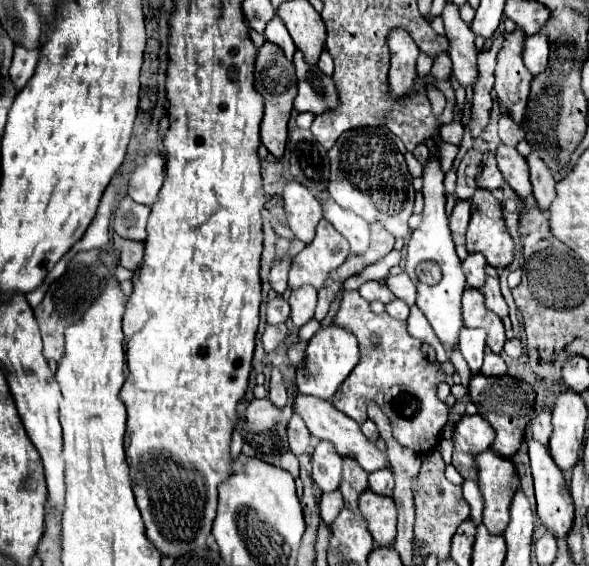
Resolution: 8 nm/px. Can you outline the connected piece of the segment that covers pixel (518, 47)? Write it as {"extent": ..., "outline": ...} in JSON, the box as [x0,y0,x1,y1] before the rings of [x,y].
{"extent":[494,28,532,124],"outline":[[[520,28],[506,34],[506,42],[498,52],[496,82],[494,82],[494,92],[498,96],[500,108],[508,112],[516,124],[520,124],[524,118],[532,82],[532,74],[528,74],[522,62],[522,46],[524,32]]]}

